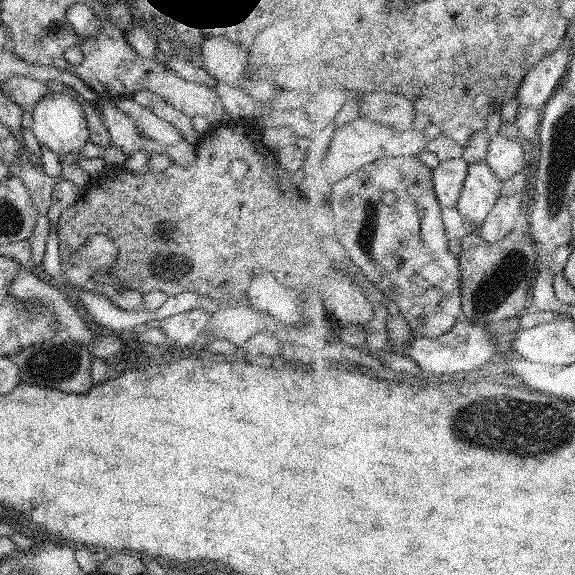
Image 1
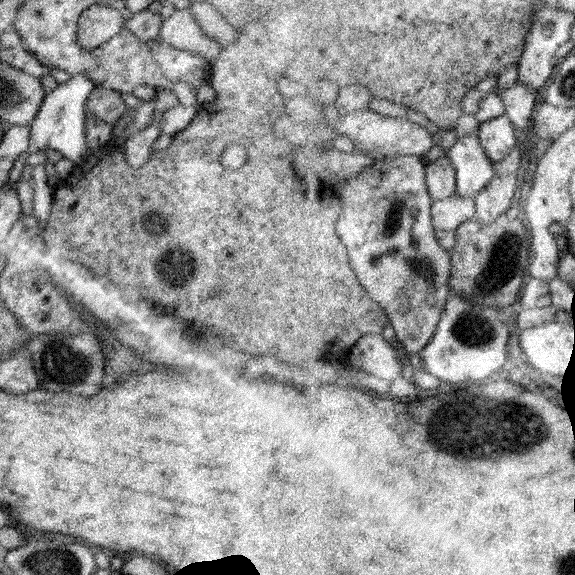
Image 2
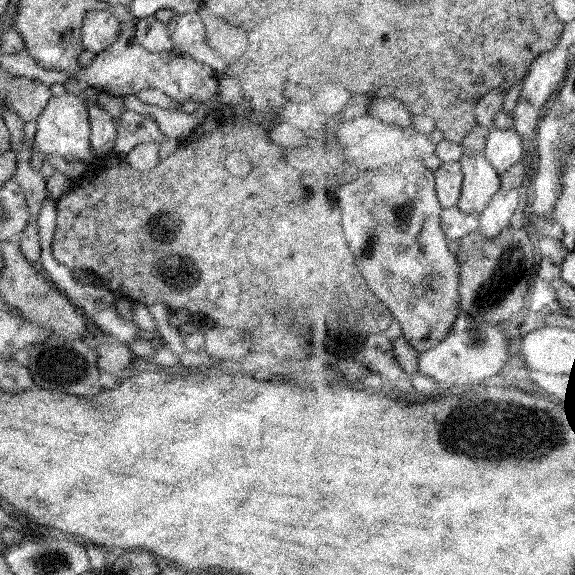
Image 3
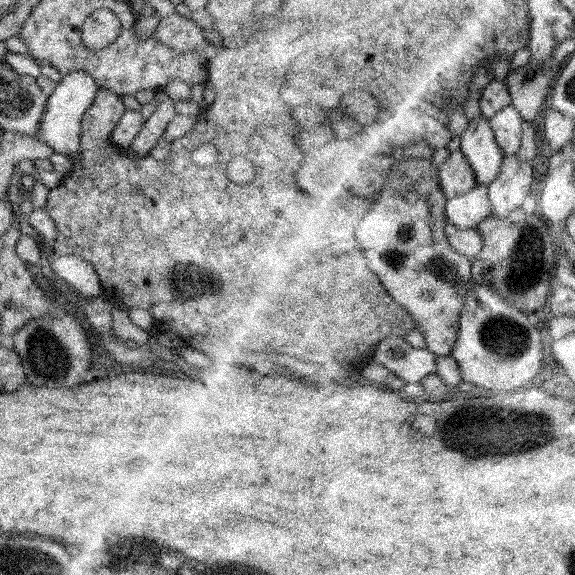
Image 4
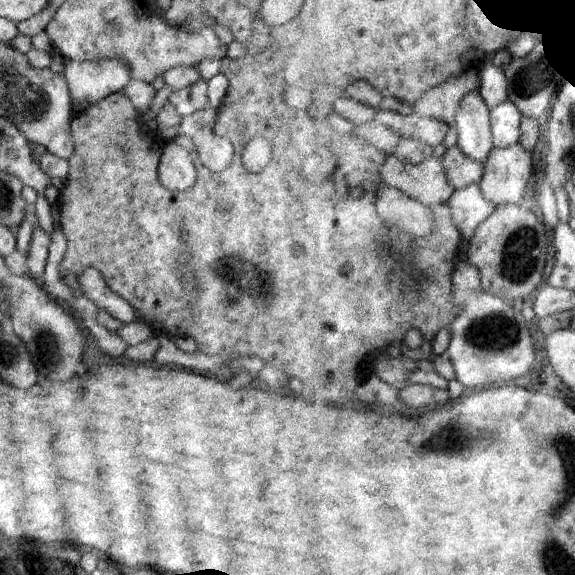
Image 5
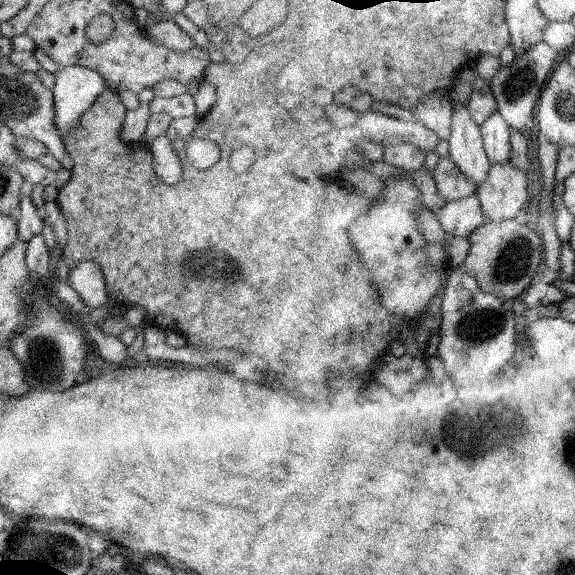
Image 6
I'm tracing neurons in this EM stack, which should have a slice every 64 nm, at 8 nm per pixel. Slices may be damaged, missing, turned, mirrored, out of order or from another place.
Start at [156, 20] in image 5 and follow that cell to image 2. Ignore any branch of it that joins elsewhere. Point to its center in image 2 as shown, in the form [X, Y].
[48, 22]

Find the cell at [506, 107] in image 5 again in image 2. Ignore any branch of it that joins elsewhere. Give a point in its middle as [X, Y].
[501, 138]

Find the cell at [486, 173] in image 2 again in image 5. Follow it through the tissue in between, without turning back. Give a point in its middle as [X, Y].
[475, 124]

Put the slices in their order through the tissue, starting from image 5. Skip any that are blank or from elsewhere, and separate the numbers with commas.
5, 6, 4, 2, 3, 1

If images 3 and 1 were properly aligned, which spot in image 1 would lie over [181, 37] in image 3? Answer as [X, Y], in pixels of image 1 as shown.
[178, 45]

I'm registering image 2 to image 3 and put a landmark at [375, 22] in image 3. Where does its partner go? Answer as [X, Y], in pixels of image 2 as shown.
[368, 17]

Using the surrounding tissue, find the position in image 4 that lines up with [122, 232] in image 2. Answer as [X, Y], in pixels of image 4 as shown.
[121, 236]

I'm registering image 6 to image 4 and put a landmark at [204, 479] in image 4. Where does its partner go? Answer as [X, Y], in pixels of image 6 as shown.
[217, 494]

